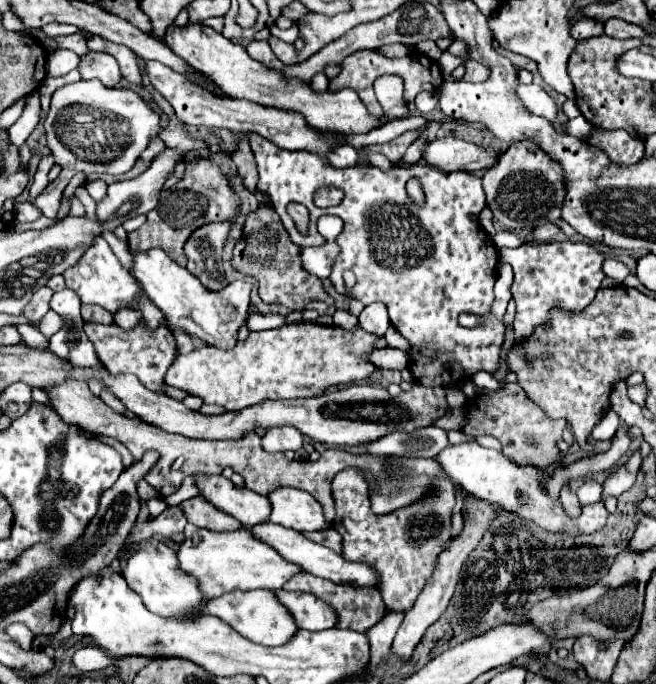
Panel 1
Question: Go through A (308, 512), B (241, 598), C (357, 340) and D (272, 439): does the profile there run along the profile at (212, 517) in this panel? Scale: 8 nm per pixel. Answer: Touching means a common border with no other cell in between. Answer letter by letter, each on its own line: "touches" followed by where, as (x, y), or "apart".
A: apart
B: apart
C: apart
D: apart

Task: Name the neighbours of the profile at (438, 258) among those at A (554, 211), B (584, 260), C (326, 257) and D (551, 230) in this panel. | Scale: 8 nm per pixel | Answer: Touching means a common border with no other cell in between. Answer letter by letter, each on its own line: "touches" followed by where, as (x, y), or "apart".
A: touches (484, 191)
B: touches (499, 256)
C: touches (336, 258)
D: apart

